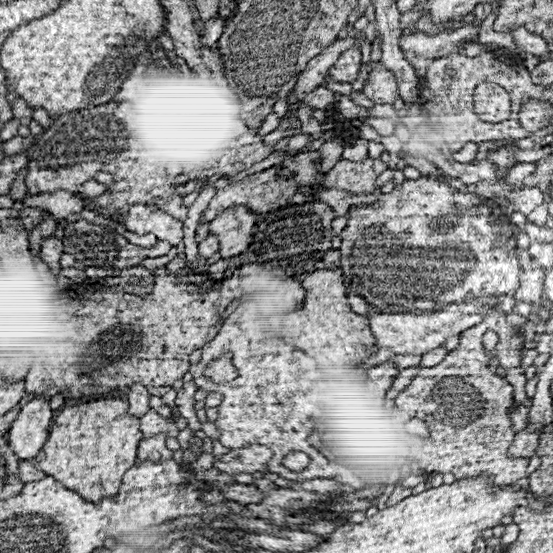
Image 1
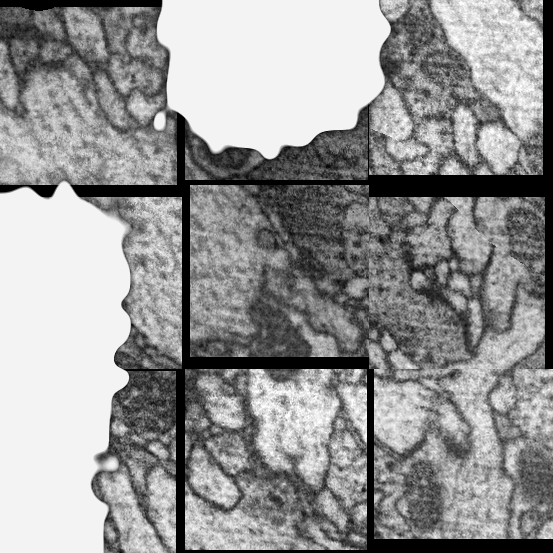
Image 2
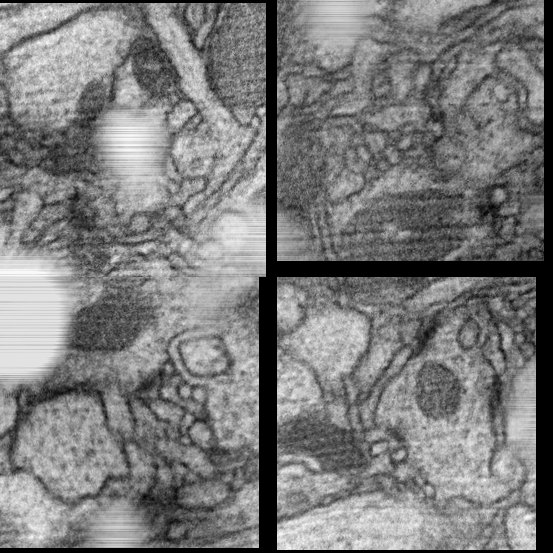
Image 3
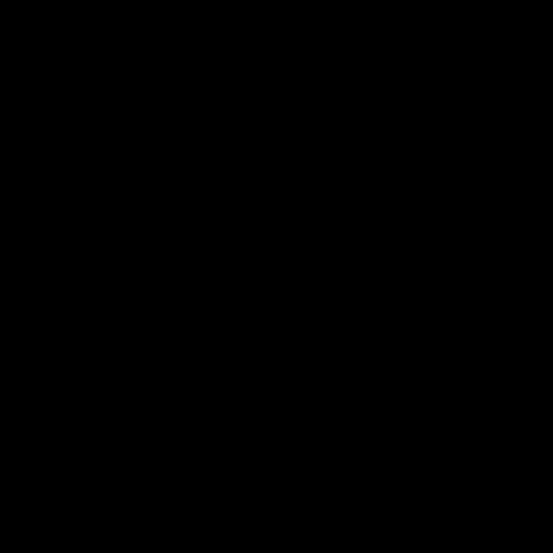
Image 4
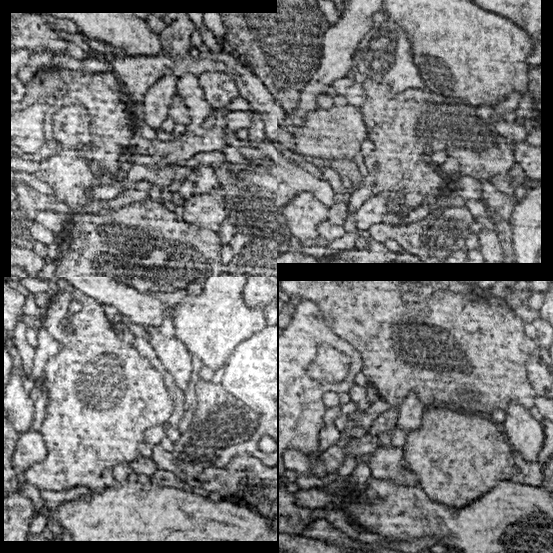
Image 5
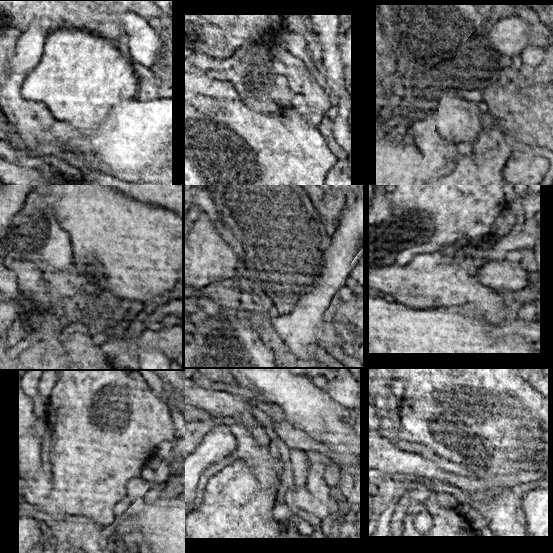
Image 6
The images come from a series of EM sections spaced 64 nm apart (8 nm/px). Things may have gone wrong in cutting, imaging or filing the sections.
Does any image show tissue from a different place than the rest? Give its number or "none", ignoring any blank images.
2

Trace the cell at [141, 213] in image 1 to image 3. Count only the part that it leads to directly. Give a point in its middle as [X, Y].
[183, 246]

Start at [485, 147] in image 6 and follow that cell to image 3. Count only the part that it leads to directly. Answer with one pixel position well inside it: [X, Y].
[250, 319]

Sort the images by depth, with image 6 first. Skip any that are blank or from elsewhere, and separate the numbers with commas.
6, 3, 5, 1

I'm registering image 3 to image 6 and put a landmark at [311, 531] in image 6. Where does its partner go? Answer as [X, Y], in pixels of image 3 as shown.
[397, 145]

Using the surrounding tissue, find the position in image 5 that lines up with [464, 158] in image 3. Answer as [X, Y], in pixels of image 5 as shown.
[91, 186]

